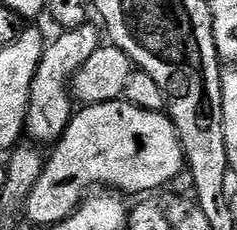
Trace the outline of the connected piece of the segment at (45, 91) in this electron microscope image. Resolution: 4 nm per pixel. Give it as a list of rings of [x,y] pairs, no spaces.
[[[87,25],[71,31],[62,31],[55,39],[51,38],[47,42],[46,51],[42,54],[42,60],[30,86],[30,106],[26,108],[25,134],[35,144],[54,145],[68,129],[70,118],[76,110],[76,103],[72,98],[74,74],[82,68],[84,61],[88,61],[88,57],[92,57],[92,53],[96,53],[96,49],[104,43],[99,28],[95,27]]]

